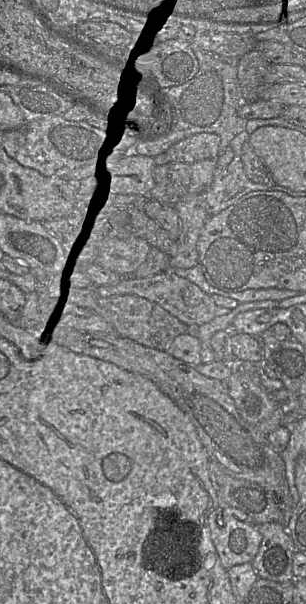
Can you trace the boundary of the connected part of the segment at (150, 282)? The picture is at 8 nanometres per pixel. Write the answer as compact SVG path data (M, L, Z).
M167 270L146 278L125 277L115 285L95 288L94 294L99 297L136 295L145 298L160 305L188 327L199 327L216 317L217 306L213 303L211 295L203 292L186 278L176 275L174 270Z

